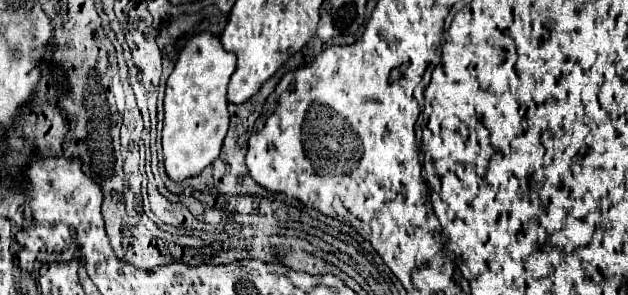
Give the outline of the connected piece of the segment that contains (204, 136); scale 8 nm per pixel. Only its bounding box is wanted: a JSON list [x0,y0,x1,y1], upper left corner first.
[162,32,236,182]

